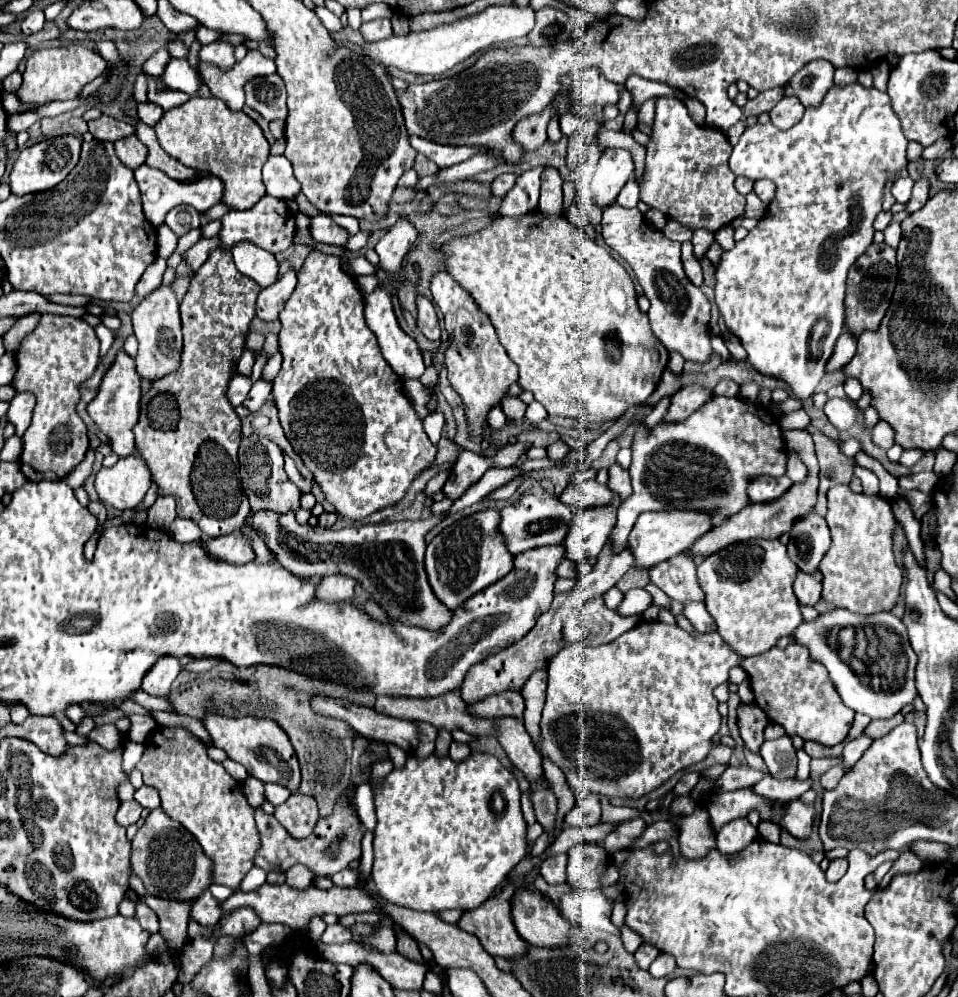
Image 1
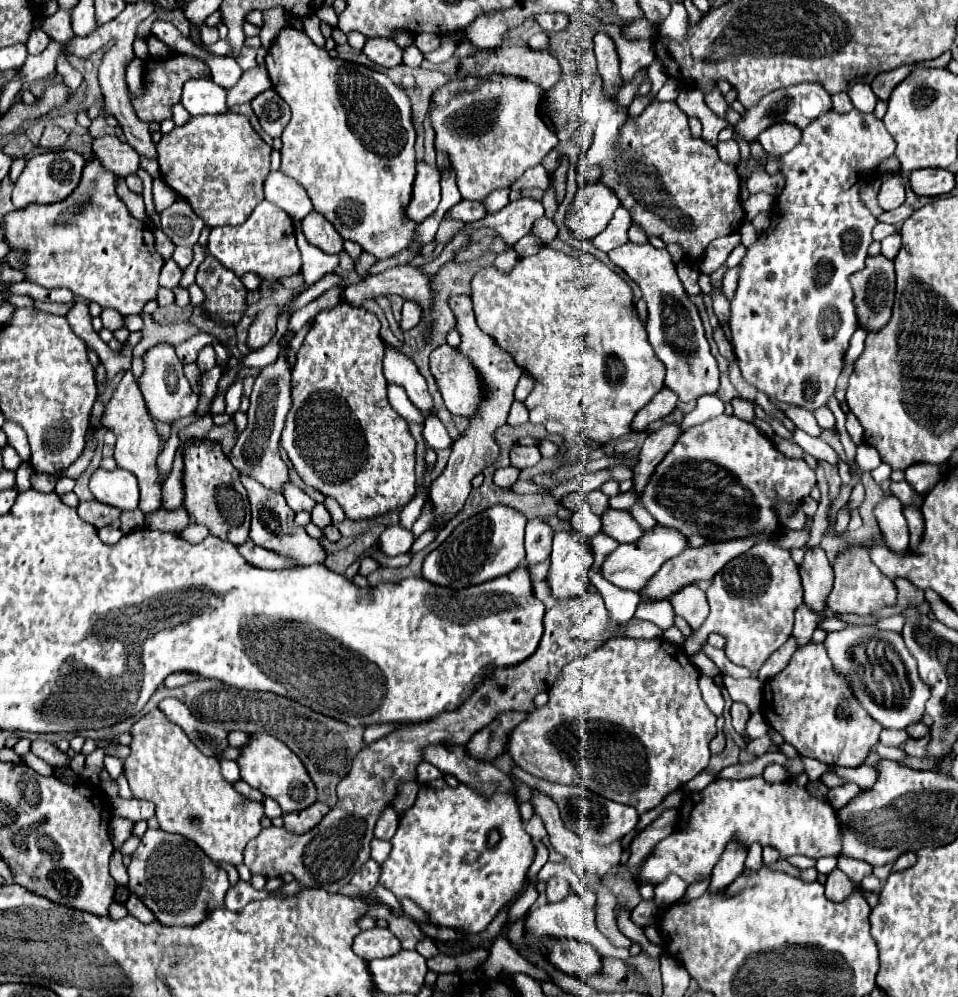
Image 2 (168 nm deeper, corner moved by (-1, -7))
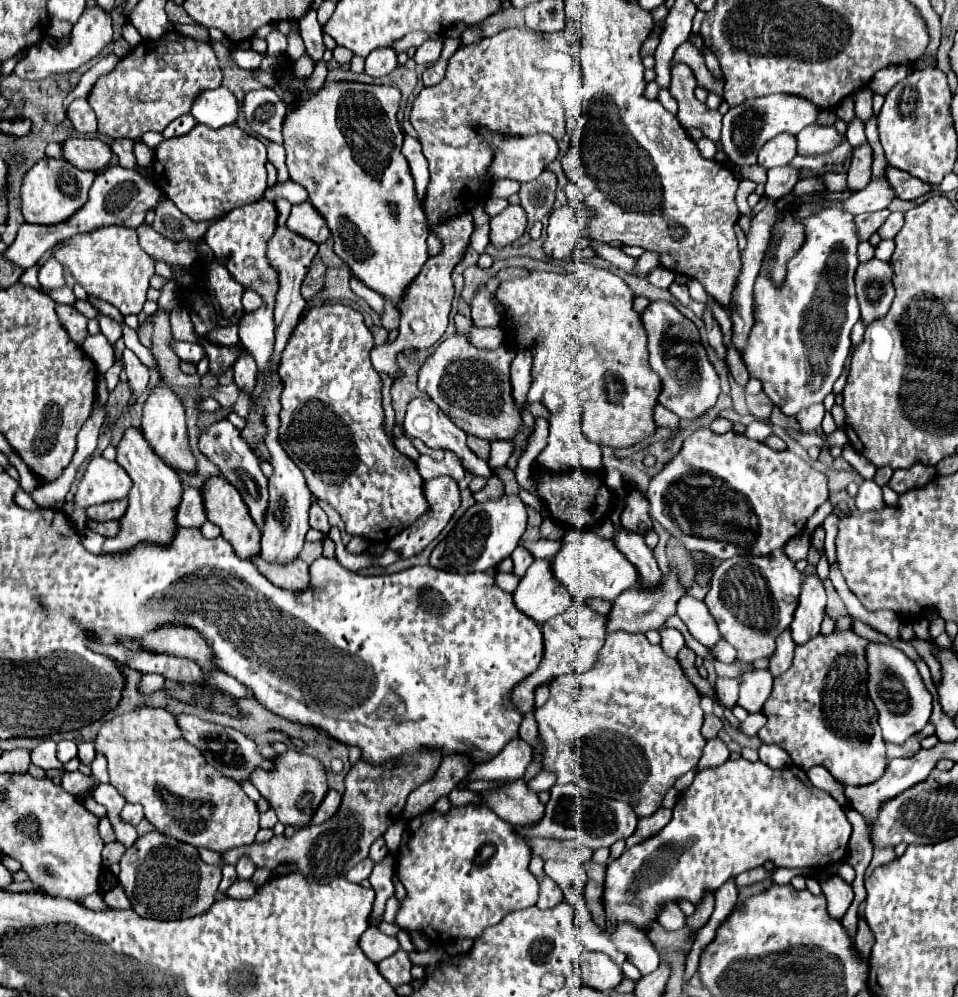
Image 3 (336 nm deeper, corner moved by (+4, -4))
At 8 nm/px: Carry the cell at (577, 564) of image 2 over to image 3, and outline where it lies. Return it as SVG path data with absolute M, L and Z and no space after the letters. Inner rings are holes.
M539 558L529 566L513 596L515 604L537 624L563 614L573 604L573 596L553 576L553 562L547 558Z

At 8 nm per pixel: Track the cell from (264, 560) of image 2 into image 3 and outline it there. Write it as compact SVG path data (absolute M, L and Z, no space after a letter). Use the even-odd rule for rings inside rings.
M257 554L251 558L251 562L263 576L267 576L277 586L285 586L289 590L305 590L305 586L309 584L307 582L309 566L301 558L293 558L291 562L281 564L281 562L267 562L263 560L261 554Z

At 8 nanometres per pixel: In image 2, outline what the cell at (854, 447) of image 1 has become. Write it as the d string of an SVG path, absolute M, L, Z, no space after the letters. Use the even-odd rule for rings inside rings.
M796 429L796 431L792 433L792 439L794 439L796 445L800 445L800 447L804 449L804 453L812 455L812 457L818 459L818 461L828 461L828 463L834 463L834 465L840 461L838 455L836 455L836 451L834 451L828 443L824 443L824 441L818 439L818 437L810 437L810 435L804 433L802 429Z

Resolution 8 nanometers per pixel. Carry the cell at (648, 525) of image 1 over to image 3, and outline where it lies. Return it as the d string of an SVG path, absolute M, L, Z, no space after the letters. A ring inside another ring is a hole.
M569 530L565 536L565 546L553 558L555 578L567 586L577 604L585 604L587 598L603 598L613 602L621 592L633 588L639 582L637 568L617 550L613 540L601 538L593 530Z

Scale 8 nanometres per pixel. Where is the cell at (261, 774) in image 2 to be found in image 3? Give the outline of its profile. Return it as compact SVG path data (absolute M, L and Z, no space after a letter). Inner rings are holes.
M291 748L273 760L273 770L255 768L249 780L261 792L261 796L269 802L269 806L277 812L279 822L283 822L285 826L287 824L307 826L309 818L313 816L313 810L317 810L317 806L321 804L321 798L329 790L325 780L325 768L321 766L321 762Z

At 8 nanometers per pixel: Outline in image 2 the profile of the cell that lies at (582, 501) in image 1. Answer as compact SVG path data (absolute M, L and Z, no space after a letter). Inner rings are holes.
M606 509L602 513L602 531L616 539L618 543L634 543L638 537L642 537L640 525L630 517L626 511L616 511L616 509Z

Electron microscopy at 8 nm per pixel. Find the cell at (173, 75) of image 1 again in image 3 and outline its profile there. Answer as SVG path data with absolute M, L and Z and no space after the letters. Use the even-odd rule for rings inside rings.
M225 86L203 90L191 104L191 116L199 124L207 124L211 128L221 128L227 124L235 124L237 120L237 98Z

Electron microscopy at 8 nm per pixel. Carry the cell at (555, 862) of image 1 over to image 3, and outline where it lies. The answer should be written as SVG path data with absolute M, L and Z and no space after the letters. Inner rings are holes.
M545 878L541 882L541 888L539 888L539 900L537 900L537 908L553 908L555 904L559 904L563 900L563 894L559 890L559 886L551 880L551 878Z

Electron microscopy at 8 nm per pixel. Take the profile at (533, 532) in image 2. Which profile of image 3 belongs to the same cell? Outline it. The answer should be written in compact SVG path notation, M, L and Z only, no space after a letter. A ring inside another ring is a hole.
M519 544L515 550L513 550L513 554L511 554L511 558L513 558L513 562L515 562L515 574L519 574L519 576L523 576L525 574L525 570L533 564L533 554L523 546L523 544Z

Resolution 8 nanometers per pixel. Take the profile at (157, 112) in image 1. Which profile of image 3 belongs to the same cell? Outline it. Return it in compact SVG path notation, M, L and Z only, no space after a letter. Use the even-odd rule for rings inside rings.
M141 140L135 142L135 156L137 156L137 164L141 168L151 166L151 162L153 162L153 150L145 142L141 142Z

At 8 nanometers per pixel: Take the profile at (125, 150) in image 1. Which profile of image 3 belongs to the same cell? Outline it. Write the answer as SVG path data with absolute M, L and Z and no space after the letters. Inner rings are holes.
M69 138L63 144L63 154L65 160L73 162L81 170L103 170L109 166L113 152L107 142L101 140L91 140L91 138Z

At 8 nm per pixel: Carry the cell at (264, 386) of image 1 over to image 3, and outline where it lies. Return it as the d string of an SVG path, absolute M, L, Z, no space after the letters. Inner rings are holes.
M219 420L219 422L215 422L203 430L201 440L199 440L199 448L209 460L213 460L219 466L221 474L239 490L243 502L249 508L251 518L255 520L255 524L259 528L263 528L267 506L269 506L269 482L259 468L259 458L245 444L245 440L241 440L239 430L229 420Z

